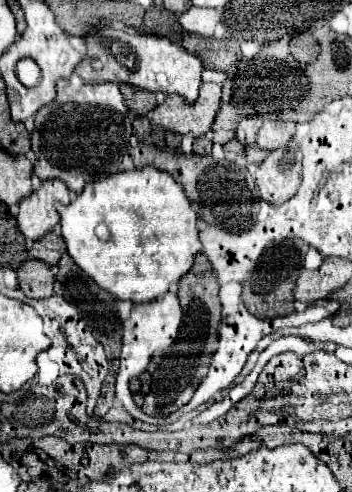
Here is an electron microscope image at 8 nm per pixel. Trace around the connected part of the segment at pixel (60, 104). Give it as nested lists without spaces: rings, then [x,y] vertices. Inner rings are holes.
[[[58,81],[58,97],[52,105],[46,105],[36,113],[36,131],[32,133],[32,151],[36,153],[34,173],[42,179],[60,179],[68,185],[68,189],[80,195],[86,183],[94,183],[102,177],[114,175],[120,171],[122,157],[128,153],[130,137],[132,137],[132,115],[124,105],[122,93],[116,83],[98,83],[84,85],[82,89],[74,89],[68,81]]]

